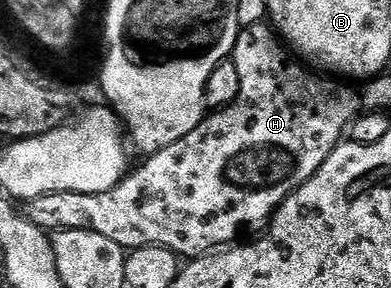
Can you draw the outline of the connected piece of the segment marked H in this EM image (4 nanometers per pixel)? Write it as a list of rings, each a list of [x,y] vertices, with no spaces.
[[[269,23],[253,24],[251,28],[241,29],[236,38],[236,46],[232,53],[236,70],[240,70],[240,94],[237,100],[233,100],[226,108],[211,111],[209,115],[198,123],[196,130],[192,130],[184,138],[172,142],[172,146],[147,155],[143,159],[146,161],[135,172],[134,169],[127,171],[125,178],[116,186],[112,186],[112,190],[101,192],[100,194],[76,194],[75,192],[48,194],[47,196],[41,196],[29,201],[25,205],[24,214],[47,234],[63,232],[64,230],[92,230],[96,234],[104,234],[104,238],[112,238],[112,242],[116,242],[121,248],[127,250],[156,246],[157,248],[172,250],[180,258],[205,256],[215,250],[222,250],[227,246],[233,245],[239,238],[246,238],[251,234],[261,233],[269,225],[277,208],[295,190],[300,186],[304,186],[304,182],[308,182],[308,178],[312,178],[312,174],[316,174],[316,170],[320,170],[320,166],[324,166],[324,158],[328,158],[328,154],[332,154],[332,150],[343,139],[344,130],[349,129],[350,122],[357,115],[360,106],[359,93],[355,89],[353,92],[350,89],[353,87],[349,83],[343,82],[338,78],[327,78],[325,75],[303,66],[297,59],[294,59],[295,61],[289,60],[286,57],[285,51],[287,52],[287,49],[284,47],[283,41],[279,39]]]

